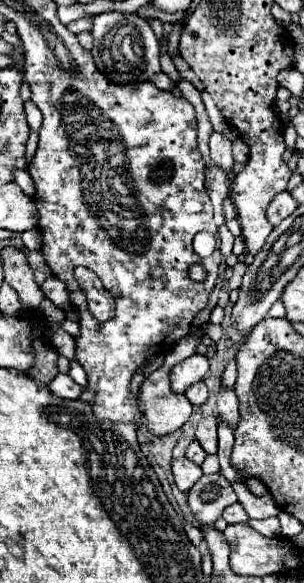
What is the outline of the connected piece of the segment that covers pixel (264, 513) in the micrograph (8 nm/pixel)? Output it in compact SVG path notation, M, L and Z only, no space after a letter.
M235 483L232 486L250 519L265 519L281 512L270 493L257 497L251 494L245 484Z

